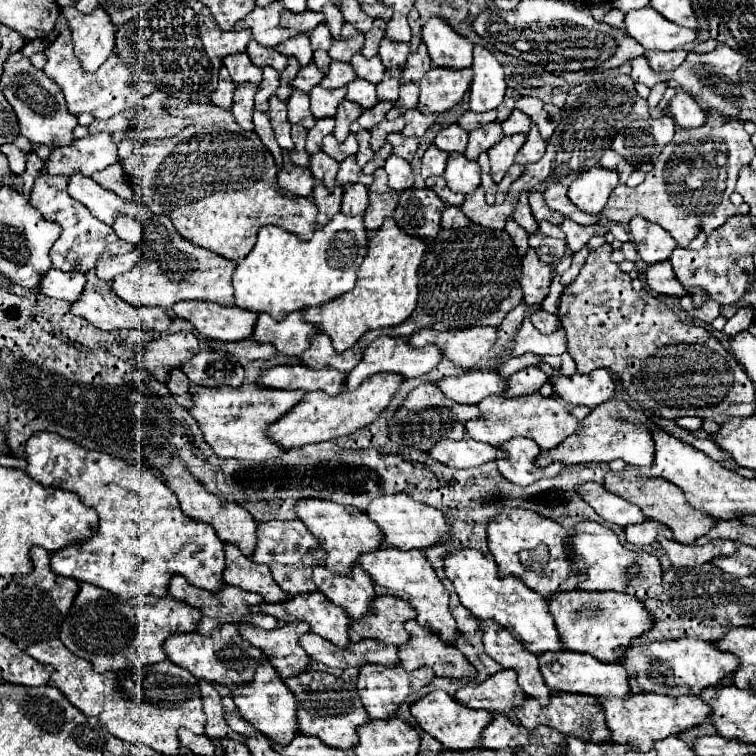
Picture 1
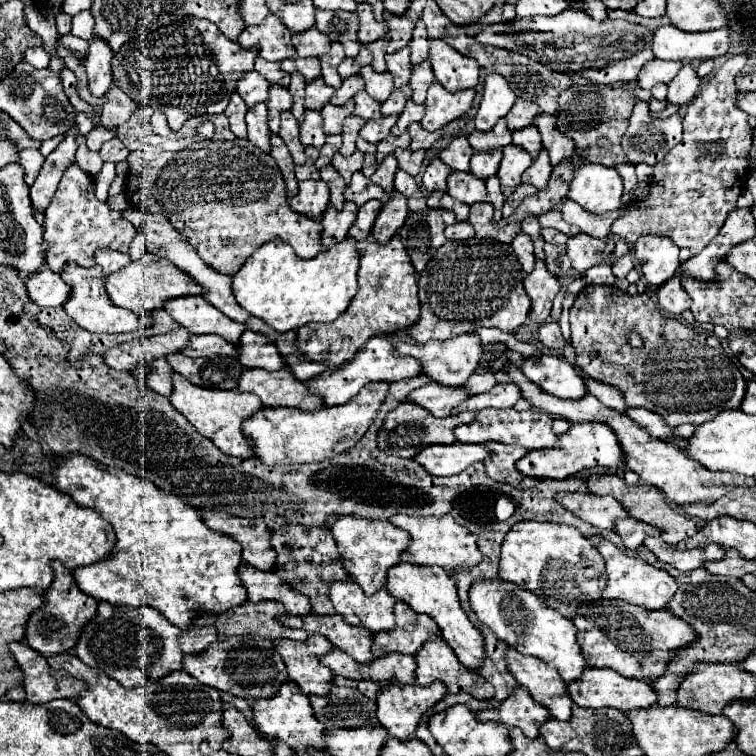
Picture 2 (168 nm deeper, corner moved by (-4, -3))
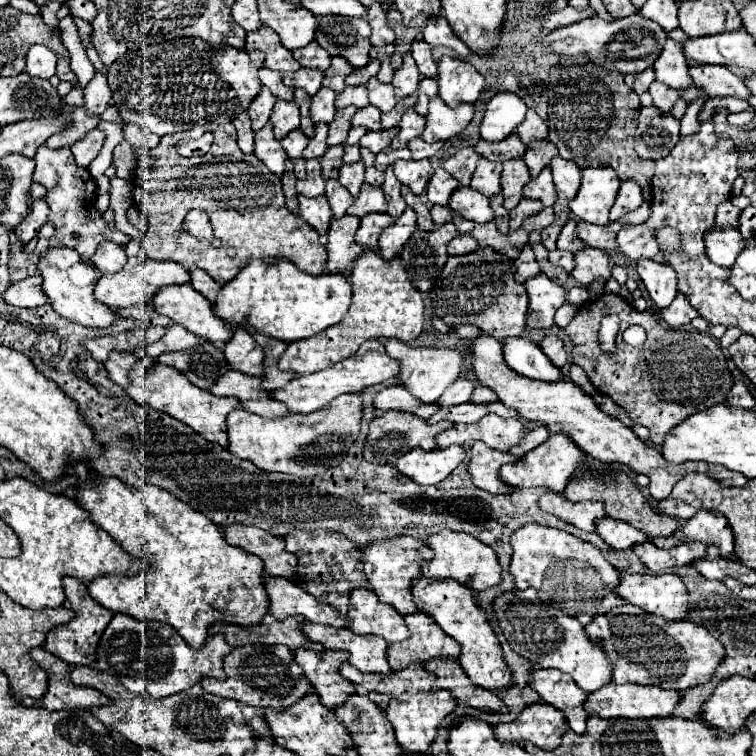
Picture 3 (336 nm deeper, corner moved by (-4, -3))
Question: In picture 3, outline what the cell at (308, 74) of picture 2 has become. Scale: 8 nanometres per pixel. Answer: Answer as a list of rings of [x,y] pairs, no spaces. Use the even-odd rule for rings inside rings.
[[[301,67],[297,71],[289,71],[289,75],[283,75],[285,85],[289,87],[303,87],[309,95],[315,95],[321,87],[323,71],[309,71],[309,67]]]

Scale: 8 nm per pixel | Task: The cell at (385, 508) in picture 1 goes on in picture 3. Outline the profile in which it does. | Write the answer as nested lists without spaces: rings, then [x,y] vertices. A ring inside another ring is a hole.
[[[443,529],[431,537],[427,537],[427,545],[433,549],[435,557],[431,561],[421,561],[421,573],[431,579],[455,579],[469,589],[483,591],[501,581],[501,567],[497,555],[491,547],[475,539],[471,533],[459,533],[451,529]]]

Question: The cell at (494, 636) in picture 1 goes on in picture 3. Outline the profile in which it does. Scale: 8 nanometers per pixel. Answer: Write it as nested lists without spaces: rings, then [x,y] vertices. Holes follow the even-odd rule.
[[[531,669],[529,687],[537,691],[545,703],[563,711],[575,733],[585,733],[587,713],[583,711],[583,701],[587,699],[587,693],[581,691],[567,673],[557,669]]]

